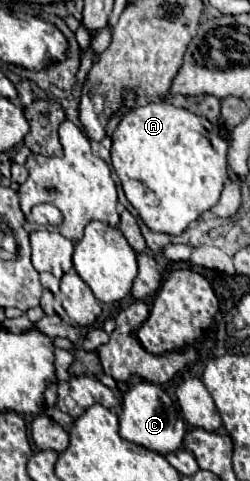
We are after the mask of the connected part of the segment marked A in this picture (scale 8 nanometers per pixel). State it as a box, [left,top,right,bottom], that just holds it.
[110,101,228,235]

